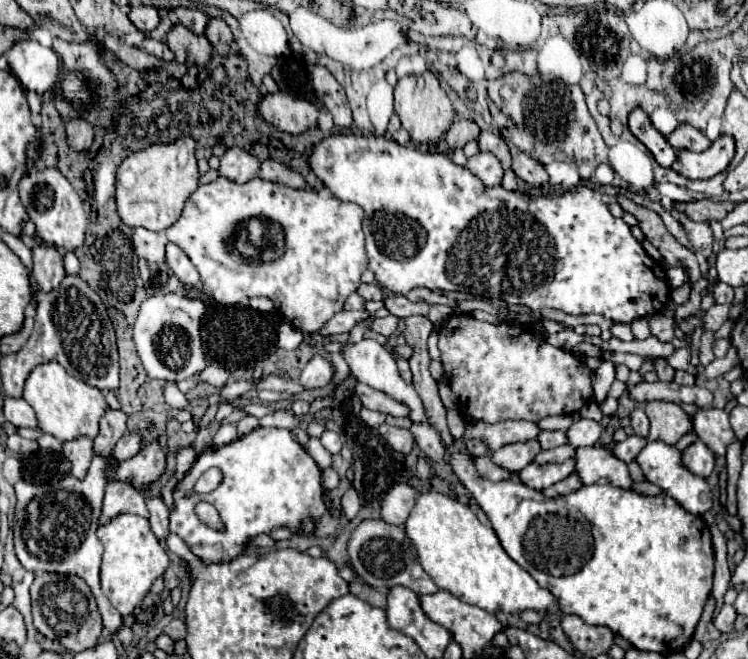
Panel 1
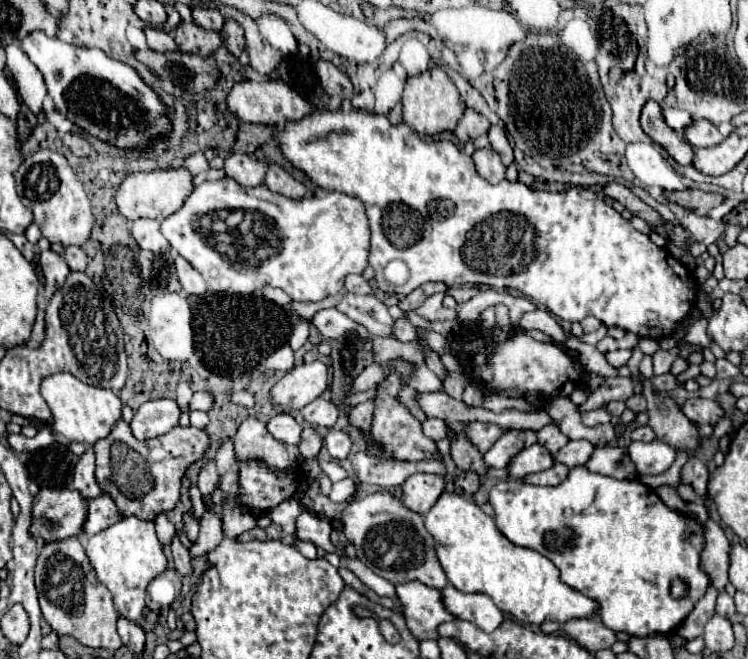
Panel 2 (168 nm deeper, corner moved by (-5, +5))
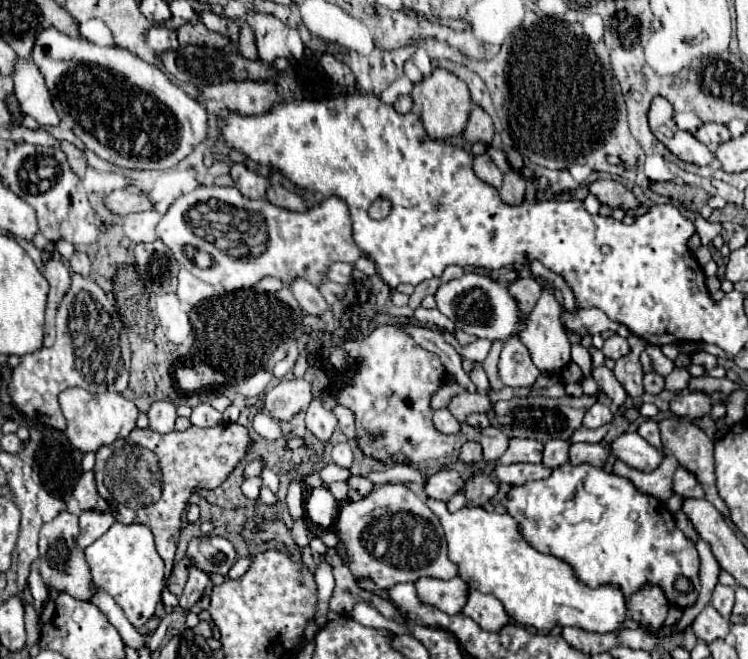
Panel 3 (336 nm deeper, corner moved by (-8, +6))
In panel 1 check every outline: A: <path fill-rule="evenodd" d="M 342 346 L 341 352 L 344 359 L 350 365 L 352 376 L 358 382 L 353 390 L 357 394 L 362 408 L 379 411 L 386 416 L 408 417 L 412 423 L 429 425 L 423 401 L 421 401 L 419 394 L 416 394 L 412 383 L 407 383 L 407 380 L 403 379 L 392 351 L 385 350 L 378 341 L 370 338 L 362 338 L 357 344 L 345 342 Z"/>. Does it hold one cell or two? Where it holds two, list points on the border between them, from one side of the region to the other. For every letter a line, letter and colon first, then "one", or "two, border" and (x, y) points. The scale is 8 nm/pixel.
A: two, border (358, 382), (363, 382), (398, 400), (406, 408), (408, 416)

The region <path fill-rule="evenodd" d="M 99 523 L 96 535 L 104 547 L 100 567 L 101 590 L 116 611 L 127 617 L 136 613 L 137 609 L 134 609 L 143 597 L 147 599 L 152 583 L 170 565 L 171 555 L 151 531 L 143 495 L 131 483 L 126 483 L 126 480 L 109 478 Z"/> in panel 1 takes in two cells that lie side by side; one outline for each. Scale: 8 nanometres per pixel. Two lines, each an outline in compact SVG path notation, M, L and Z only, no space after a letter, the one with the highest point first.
M111 477L105 487L100 525L121 513L134 513L148 519L148 509L140 490L126 483L126 480Z
M121 513L97 528L104 551L100 567L100 582L103 595L123 617L135 614L137 603L147 599L152 583L161 577L170 565L170 556L165 545L160 543L148 519L134 513Z

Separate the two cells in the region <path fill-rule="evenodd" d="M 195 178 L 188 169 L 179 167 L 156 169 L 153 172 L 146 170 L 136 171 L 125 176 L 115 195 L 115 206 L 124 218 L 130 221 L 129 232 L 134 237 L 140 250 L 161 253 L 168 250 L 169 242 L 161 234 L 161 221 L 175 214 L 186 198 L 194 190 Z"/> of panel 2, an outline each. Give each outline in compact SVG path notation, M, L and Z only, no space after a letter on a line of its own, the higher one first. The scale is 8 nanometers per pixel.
M179 167L156 169L153 172L146 170L136 171L133 174L125 176L125 179L118 187L115 195L115 206L120 214L128 221L138 218L151 218L154 220L165 220L169 214L175 214L186 198L194 190L195 178L188 169Z
M138 218L129 223L129 232L140 250L161 253L168 250L169 242L161 234L161 221L151 218Z

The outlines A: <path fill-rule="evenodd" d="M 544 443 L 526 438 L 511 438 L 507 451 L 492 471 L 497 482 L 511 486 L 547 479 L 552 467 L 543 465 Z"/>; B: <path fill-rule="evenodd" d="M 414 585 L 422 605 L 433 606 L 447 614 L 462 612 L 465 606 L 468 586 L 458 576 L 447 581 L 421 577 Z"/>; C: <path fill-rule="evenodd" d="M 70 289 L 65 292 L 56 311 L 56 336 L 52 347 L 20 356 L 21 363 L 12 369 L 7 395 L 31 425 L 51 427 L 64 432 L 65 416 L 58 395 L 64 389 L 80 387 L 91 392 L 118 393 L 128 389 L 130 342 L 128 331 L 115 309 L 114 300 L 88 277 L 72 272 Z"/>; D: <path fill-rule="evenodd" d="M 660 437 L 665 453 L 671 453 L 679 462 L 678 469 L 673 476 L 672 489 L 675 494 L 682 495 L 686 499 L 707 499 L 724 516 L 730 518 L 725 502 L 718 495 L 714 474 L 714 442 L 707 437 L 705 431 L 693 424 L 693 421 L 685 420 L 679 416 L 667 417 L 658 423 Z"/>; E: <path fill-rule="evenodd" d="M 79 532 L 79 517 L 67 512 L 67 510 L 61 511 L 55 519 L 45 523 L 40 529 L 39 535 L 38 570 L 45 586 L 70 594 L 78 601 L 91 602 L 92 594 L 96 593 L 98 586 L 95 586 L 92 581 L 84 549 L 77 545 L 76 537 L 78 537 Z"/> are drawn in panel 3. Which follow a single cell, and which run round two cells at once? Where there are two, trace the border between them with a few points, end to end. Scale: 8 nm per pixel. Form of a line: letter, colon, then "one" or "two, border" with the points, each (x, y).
A: two, border (541, 462), (519, 462), (497, 463)
B: one
C: one
D: two, border (680, 466), (684, 466), (695, 475), (702, 485), (705, 497)
E: one

